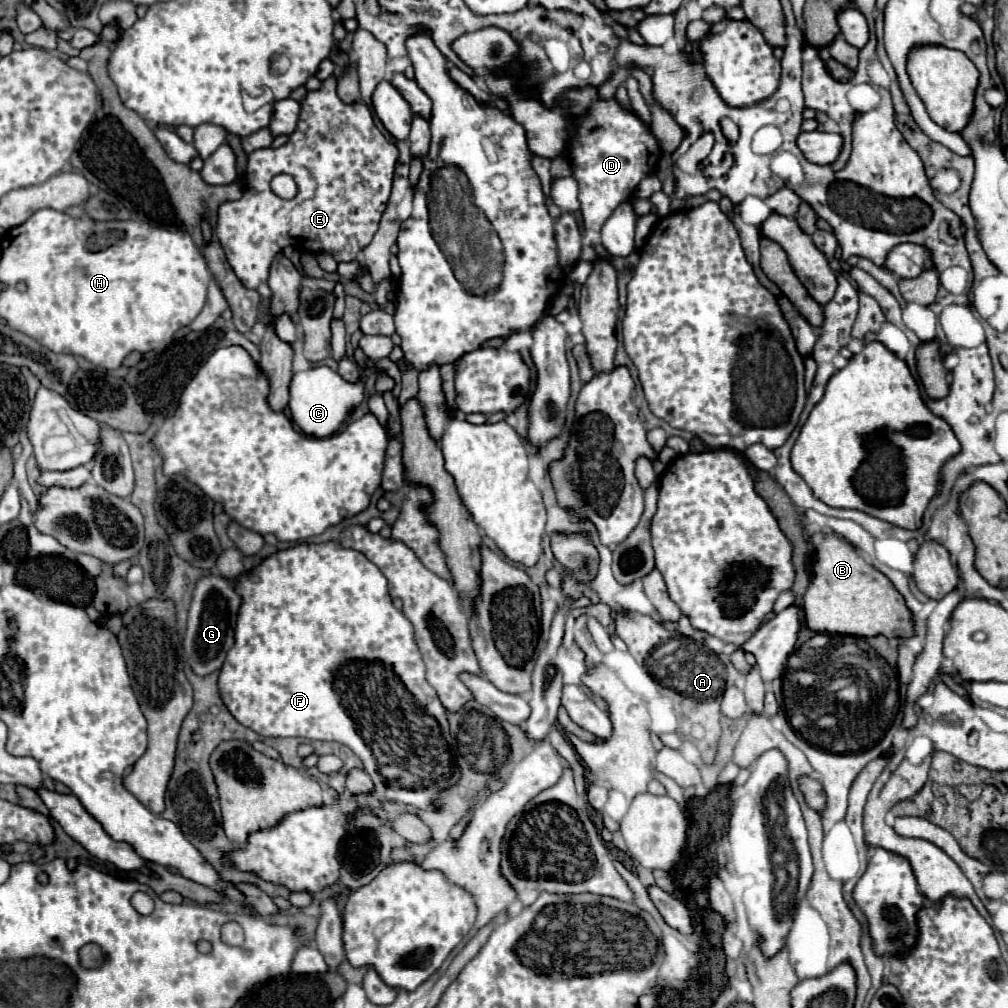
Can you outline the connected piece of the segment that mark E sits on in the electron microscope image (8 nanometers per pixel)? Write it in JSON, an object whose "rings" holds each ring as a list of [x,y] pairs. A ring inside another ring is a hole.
{"rings":[[[329,77],[321,83],[321,89],[309,91],[301,99],[299,123],[297,123],[295,133],[289,137],[289,141],[285,145],[281,145],[279,149],[267,147],[267,149],[257,149],[257,151],[249,153],[245,183],[241,187],[243,197],[239,201],[225,201],[219,205],[215,237],[219,239],[219,243],[225,251],[227,263],[235,271],[237,279],[249,289],[257,289],[261,283],[267,283],[269,265],[271,265],[273,257],[289,243],[297,245],[297,243],[305,241],[305,247],[309,251],[315,251],[315,253],[325,251],[325,253],[333,255],[337,263],[353,261],[359,255],[359,251],[369,245],[371,237],[375,235],[375,229],[379,227],[379,219],[389,201],[391,179],[393,179],[399,151],[375,127],[369,107],[361,105],[361,101],[355,101],[353,105],[345,105],[337,97],[335,87],[337,87],[337,79]],[[279,173],[291,175],[297,183],[297,195],[289,201],[277,197],[269,189],[271,175],[279,175]]]}

